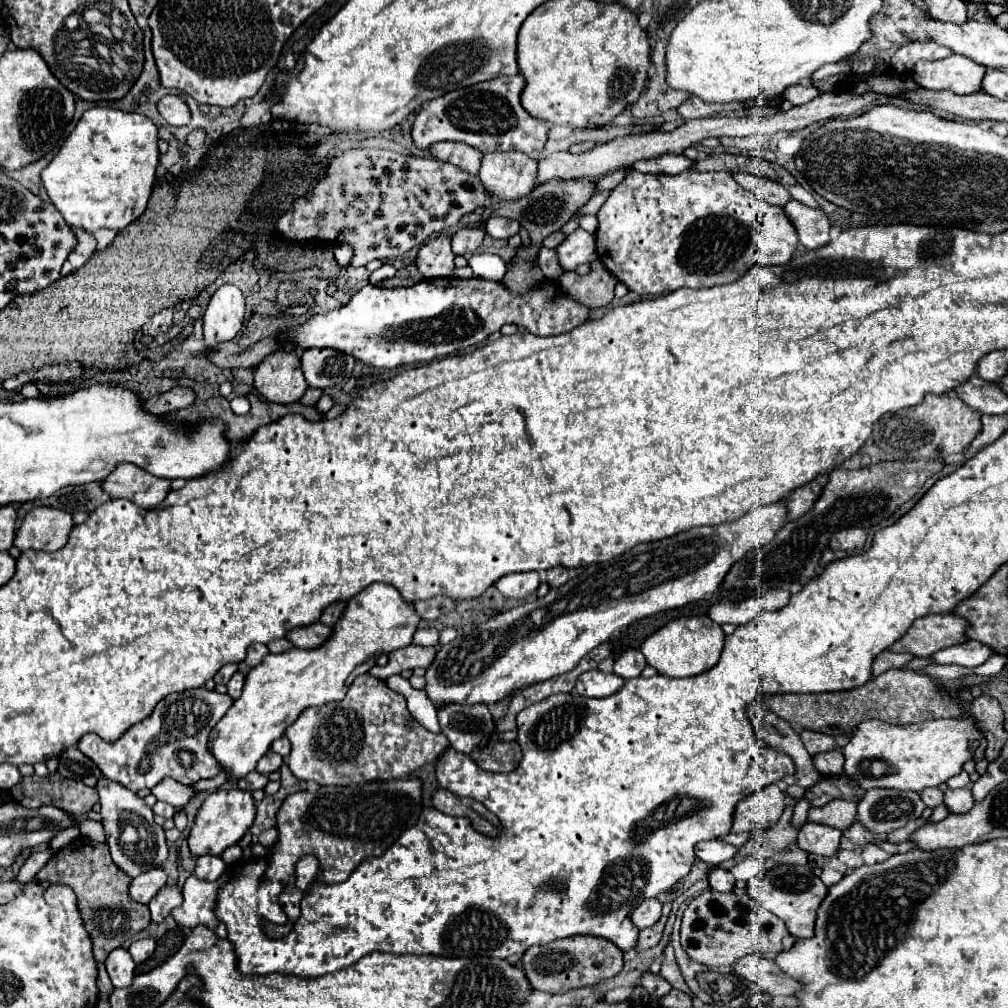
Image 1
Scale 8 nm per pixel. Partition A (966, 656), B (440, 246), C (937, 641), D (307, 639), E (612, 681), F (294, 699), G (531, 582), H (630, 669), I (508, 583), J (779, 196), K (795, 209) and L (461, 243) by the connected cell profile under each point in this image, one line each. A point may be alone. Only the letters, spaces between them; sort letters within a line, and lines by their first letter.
A
B
C
D
E
F
G I
H
J
K
L

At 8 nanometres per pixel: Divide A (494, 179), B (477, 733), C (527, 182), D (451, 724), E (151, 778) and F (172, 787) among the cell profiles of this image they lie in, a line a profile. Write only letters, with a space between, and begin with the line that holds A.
A C
B D
E
F

